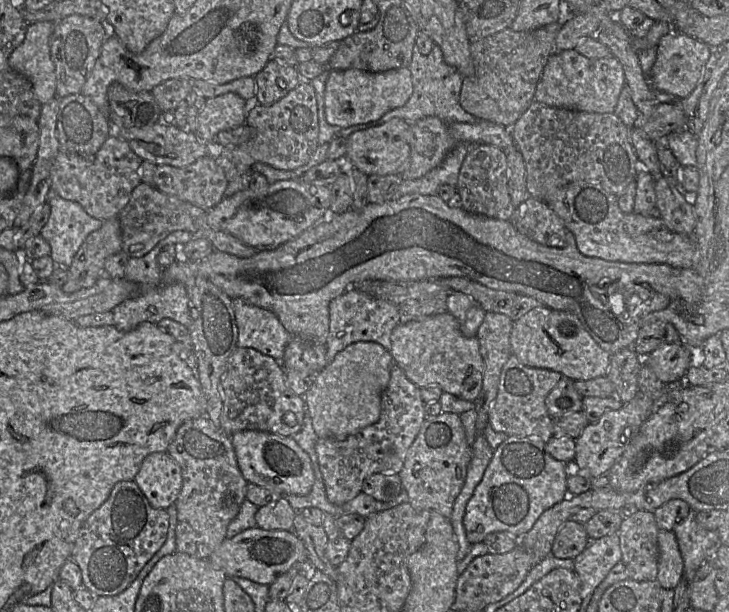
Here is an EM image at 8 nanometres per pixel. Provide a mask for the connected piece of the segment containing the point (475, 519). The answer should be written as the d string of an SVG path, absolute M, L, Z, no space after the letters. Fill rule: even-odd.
M509 436L494 451L481 482L469 499L463 524L466 537L471 544L483 542L493 532L505 531L514 536L523 536L535 524L539 516L547 509L568 497L567 478L573 464L564 464L553 458L546 450L544 441L539 437Z

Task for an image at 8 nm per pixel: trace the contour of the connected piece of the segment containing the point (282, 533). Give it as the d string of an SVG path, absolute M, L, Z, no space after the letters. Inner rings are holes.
M254 527L225 539L208 559L215 568L223 570L229 578L242 577L270 585L295 563L307 561L307 551L294 531Z

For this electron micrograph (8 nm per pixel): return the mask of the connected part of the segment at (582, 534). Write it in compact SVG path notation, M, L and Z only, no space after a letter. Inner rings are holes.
M569 519L556 534L551 553L558 558L574 559L584 551L589 541L584 524Z

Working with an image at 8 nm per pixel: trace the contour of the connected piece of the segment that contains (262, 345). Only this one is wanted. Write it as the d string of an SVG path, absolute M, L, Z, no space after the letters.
M242 298L232 299L232 307L238 330L237 346L253 348L275 360L281 360L291 335L277 316Z

